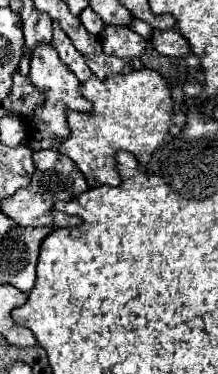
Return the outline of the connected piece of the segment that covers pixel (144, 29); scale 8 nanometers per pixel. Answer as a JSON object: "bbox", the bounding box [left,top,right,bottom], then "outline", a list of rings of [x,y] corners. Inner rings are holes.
{"bbox":[129,18,153,40],"outline":[[[133,18],[133,22],[129,24],[129,28],[131,28],[133,32],[137,32],[139,36],[143,36],[145,40],[149,40],[149,36],[151,36],[151,32],[153,32],[153,28],[151,28],[149,24],[145,24],[143,20],[139,20],[139,18]]]}

